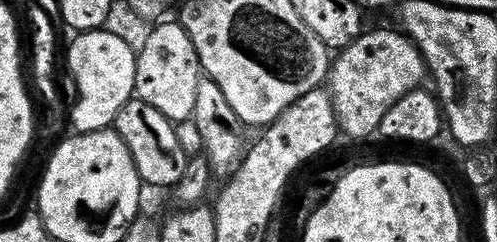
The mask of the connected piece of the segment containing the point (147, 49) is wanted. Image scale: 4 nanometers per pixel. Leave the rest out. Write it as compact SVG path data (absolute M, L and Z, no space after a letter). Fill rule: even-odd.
M171 18L171 20L164 19L162 22L164 24L159 24L155 29L152 30L151 33L148 34L147 37L143 40L143 45L138 45L137 51L135 53L135 91L134 95L141 102L149 102L149 106L154 106L156 110L161 110L161 114L165 114L165 118L169 118L170 120L190 120L194 114L194 102L196 101L197 95L197 86L201 77L201 69L199 67L199 59L197 58L197 50L193 46L193 42L189 38L189 34L185 29L183 29L183 25L179 23L178 19Z

